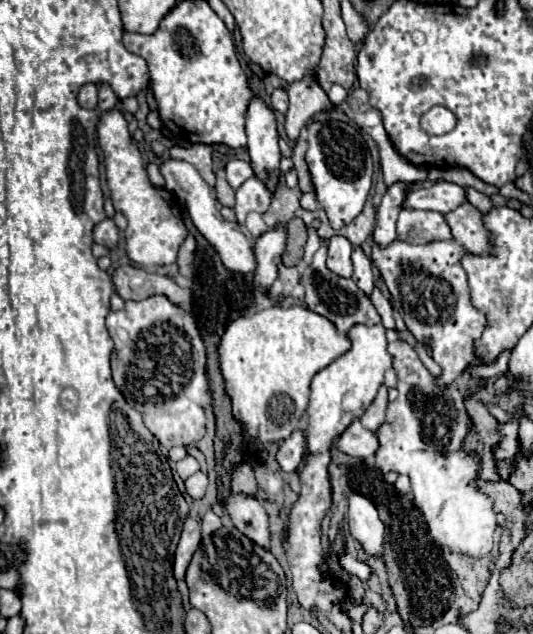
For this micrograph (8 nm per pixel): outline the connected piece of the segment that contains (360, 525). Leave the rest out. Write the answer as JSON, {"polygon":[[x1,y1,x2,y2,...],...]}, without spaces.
{"polygon":[[351,494,347,520,349,520,349,530,353,538,359,540,369,554,379,556,383,552,385,526,379,520,377,508,361,494]]}

